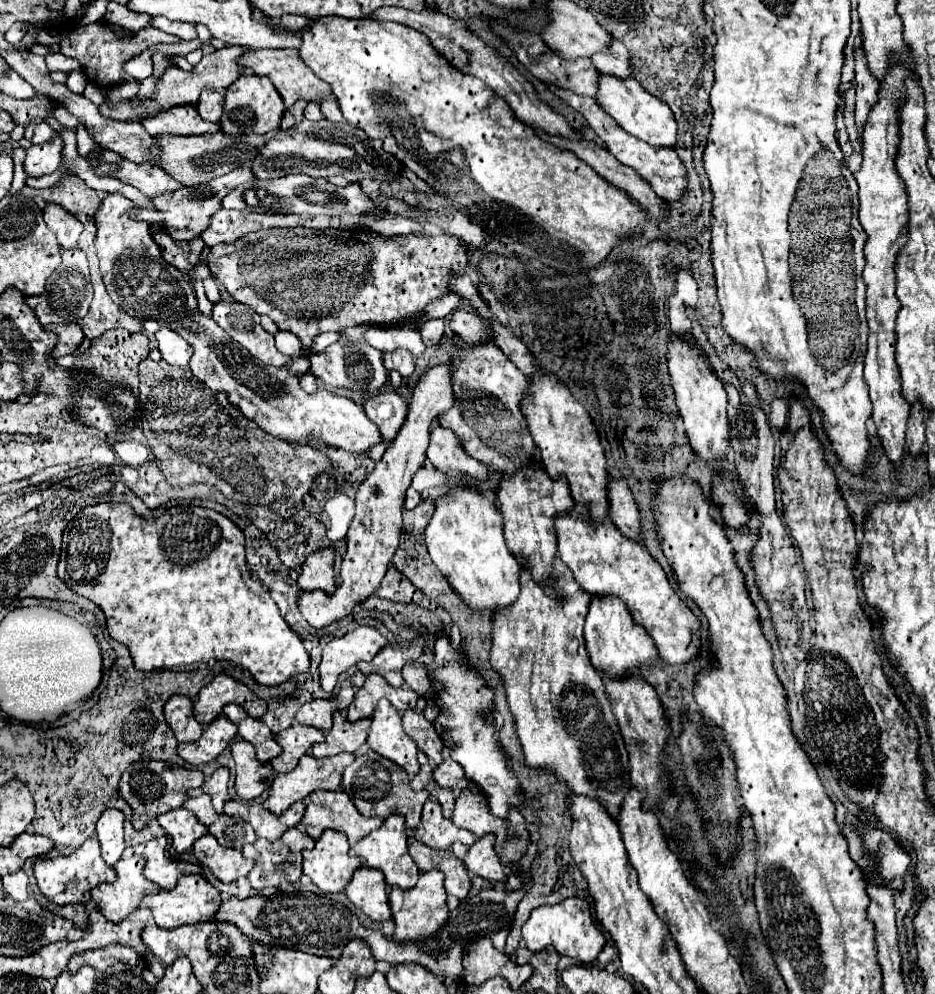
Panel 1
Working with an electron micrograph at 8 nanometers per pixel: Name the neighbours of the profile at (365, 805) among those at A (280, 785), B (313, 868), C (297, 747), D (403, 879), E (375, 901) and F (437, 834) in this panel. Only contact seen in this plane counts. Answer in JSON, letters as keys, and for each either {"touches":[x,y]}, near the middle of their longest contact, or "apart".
{"A":{"touches":[343,771]},"B":"apart","C":"apart","D":{"touches":[402,817]},"E":"apart","F":{"touches":[421,815]}}

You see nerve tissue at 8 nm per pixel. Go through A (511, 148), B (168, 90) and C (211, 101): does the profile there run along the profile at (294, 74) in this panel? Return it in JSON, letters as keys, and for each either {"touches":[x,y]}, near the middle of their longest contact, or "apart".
{"A":{"touches":[316,75]},"B":{"touches":[236,60]},"C":"apart"}

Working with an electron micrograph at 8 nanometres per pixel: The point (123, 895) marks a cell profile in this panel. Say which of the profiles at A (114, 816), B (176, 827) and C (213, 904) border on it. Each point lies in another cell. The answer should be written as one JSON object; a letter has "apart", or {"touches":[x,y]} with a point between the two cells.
{"A":{"touches":[118,859]},"B":"apart","C":{"touches":[149,894]}}

